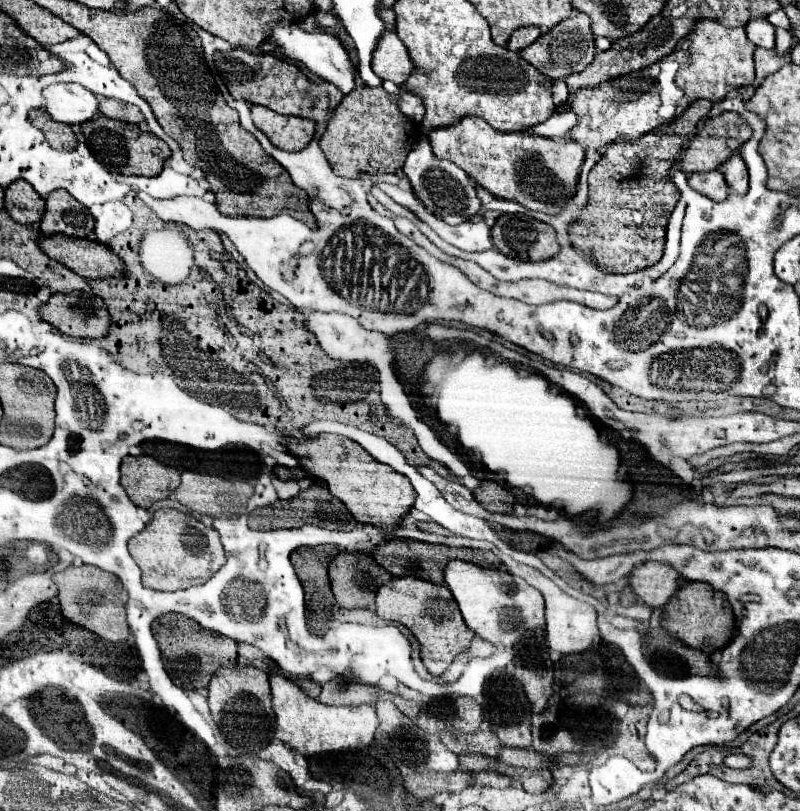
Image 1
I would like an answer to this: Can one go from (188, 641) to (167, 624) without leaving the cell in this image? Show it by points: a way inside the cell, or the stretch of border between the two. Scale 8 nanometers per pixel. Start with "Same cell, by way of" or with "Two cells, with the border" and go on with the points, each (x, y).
Same cell, by way of (178, 635)

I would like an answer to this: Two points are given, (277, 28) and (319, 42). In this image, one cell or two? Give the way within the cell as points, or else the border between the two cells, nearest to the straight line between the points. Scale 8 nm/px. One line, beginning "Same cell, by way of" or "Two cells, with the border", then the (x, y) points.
Same cell, by way of (295, 42)

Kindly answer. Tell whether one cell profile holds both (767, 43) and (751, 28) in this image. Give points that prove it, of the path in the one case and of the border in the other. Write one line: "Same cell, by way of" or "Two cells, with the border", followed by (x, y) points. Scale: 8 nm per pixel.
Same cell, by way of (766, 39)

